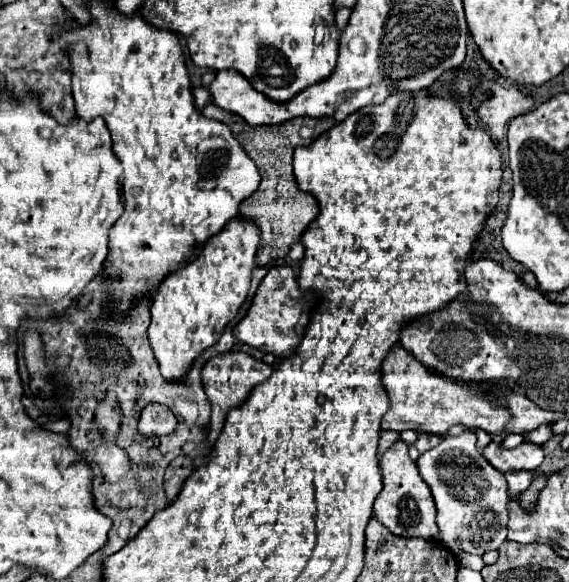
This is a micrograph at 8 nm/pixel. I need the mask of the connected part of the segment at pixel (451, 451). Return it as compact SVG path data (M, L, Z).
M464 431L458 437L446 437L436 449L422 453L416 463L436 501L440 543L452 553L484 555L486 551L500 549L506 541L508 525L508 483L506 477L478 453L474 431Z

